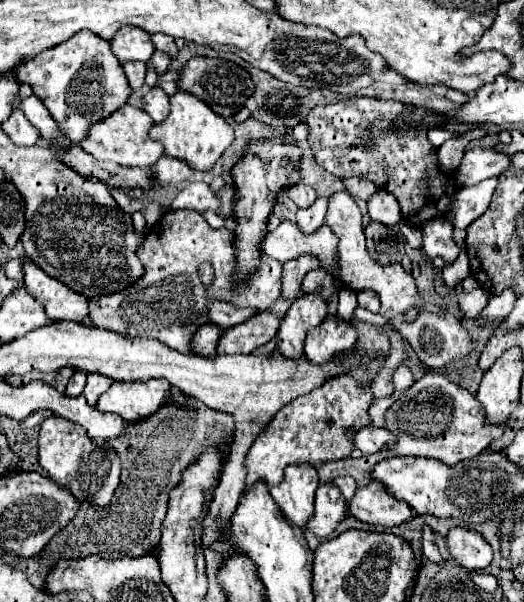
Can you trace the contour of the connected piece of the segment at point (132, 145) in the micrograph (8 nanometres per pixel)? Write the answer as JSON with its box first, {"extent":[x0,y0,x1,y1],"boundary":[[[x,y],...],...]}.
{"extent":[77,105,163,167],"boundary":[[[123,105],[115,113],[107,115],[105,119],[91,123],[87,135],[77,145],[85,153],[101,161],[113,161],[123,167],[149,167],[153,161],[157,161],[157,157],[163,155],[163,145],[151,141],[147,135],[151,125],[153,123],[151,117],[147,117],[147,113],[143,113],[133,105]]]}

